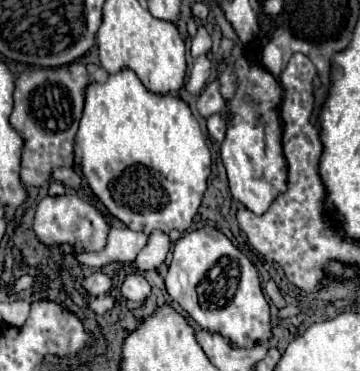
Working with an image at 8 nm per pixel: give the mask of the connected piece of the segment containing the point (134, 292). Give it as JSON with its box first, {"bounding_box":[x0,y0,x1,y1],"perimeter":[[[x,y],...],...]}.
{"bounding_box":[120,273,150,303],"perimeter":[[[128,273],[126,279],[124,279],[124,283],[122,283],[122,287],[120,287],[120,291],[122,291],[124,299],[142,303],[150,295],[150,285],[148,285],[148,281],[142,275]]]}

